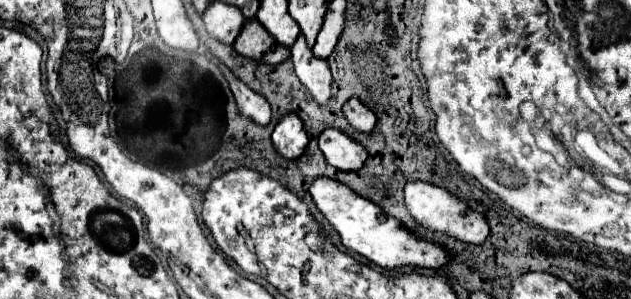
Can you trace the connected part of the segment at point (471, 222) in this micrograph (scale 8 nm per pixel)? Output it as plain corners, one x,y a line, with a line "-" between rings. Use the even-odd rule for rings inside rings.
408,181
404,187
404,195
406,195
408,211
422,227
428,227
432,231
442,231
454,239
460,239
464,243
474,243
474,245
484,243
484,239
490,235
490,227
484,215
470,209
462,199
458,199
444,187
438,187
428,181

